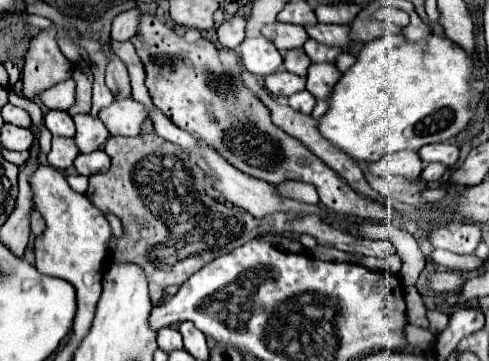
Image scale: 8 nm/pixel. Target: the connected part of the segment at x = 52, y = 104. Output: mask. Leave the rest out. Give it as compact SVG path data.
M67 79L63 83L57 83L53 87L49 87L47 91L43 91L39 95L39 99L43 101L43 105L47 105L49 109L59 109L59 111L67 111L73 101L75 101L75 81Z

